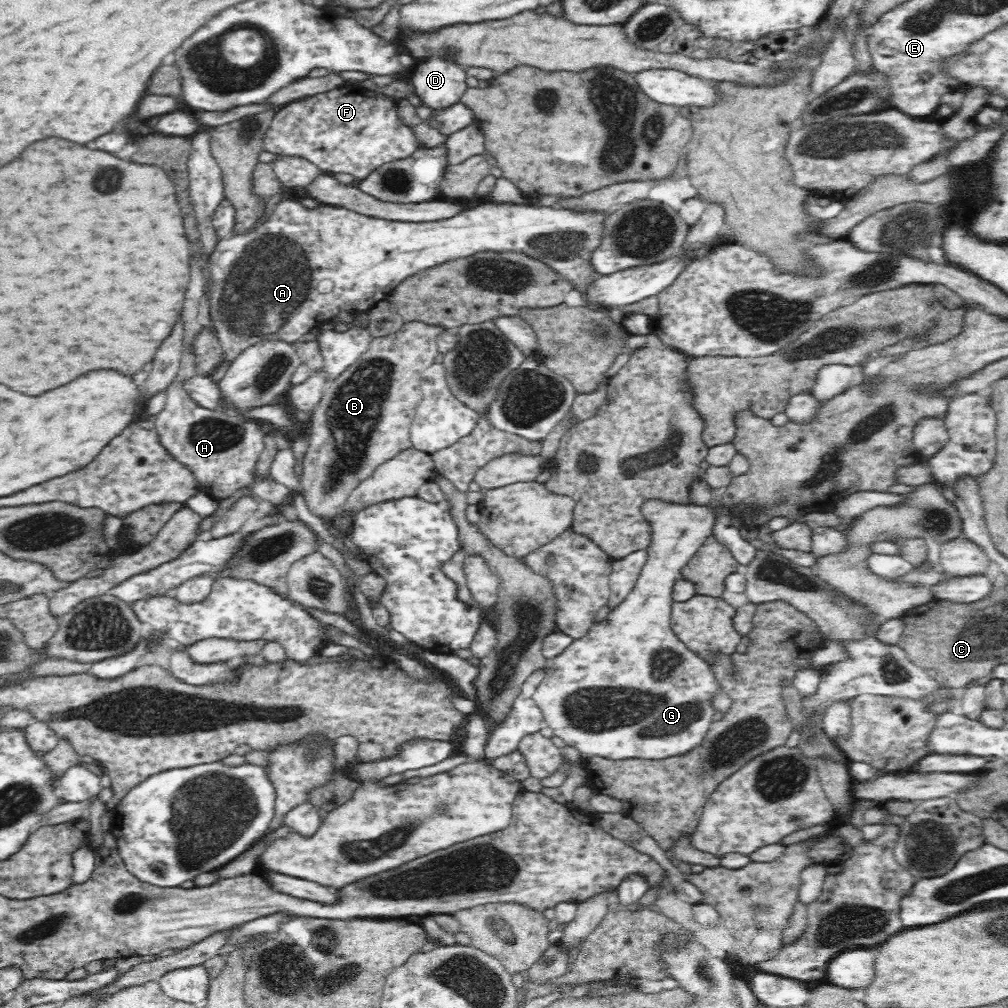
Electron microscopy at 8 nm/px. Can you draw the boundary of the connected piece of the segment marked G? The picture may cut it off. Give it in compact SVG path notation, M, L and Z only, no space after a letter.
M658 497L644 499L639 505L638 511L641 518L649 526L650 544L644 550L647 555L645 556L644 564L641 566L641 571L638 573L633 584L633 589L624 597L623 601L620 601L620 604L610 608L604 620L593 622L586 636L578 640L573 640L572 644L562 654L556 656L556 658L547 659L546 668L543 668L546 677L533 694L536 706L539 707L543 716L542 724L548 726L556 738L564 740L565 746L571 746L578 752L578 766L584 766L594 756L616 761L638 758L644 758L644 760L660 760L672 758L672 756L682 756L682 754L695 750L696 747L702 744L708 730L710 730L712 722L714 722L714 714L717 711L714 703L712 703L721 690L719 674L716 668L706 661L706 659L698 655L698 653L689 649L676 636L671 627L671 608L674 603L671 597L672 587L676 581L682 580L681 571L683 568L686 567L686 564L688 564L692 556L700 550L704 542L712 536L713 512L705 506L692 506L688 503L672 503L672 501L665 501Z

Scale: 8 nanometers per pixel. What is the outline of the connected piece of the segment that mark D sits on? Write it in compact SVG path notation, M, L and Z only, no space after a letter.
M448 46L446 54L416 61L412 86L423 104L432 110L458 103L467 89L466 66L456 61L459 50Z

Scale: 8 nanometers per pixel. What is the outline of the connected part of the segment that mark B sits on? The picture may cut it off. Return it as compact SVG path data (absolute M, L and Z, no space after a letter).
M422 322L404 323L396 332L390 333L388 336L373 337L364 354L361 354L338 376L327 379L324 388L324 396L322 396L322 400L320 400L315 410L311 412L312 418L307 426L307 431L310 432L309 444L303 458L302 474L300 475L300 482L303 486L303 492L300 495L303 496L307 507L309 508L309 512L321 517L325 521L331 521L334 517L338 516L340 512L346 509L346 502L351 495L351 492L356 488L357 484L360 484L360 482L372 476L374 470L376 470L376 466L380 466L380 464L391 460L393 456L396 456L396 453L399 453L401 450L412 447L409 432L411 420L406 416L406 412L400 410L400 406L396 404L396 402L404 402L404 400L390 400L390 392L408 392L406 388L414 388L414 390L416 390L418 386L421 386L421 372L425 368L428 368L428 365L434 364L434 360L436 360L435 356L439 353L438 345L436 344L437 336L444 331L445 329L441 326L430 326L429 324L424 324Z

